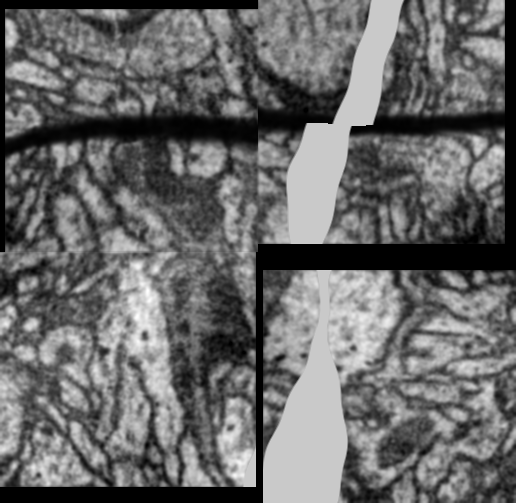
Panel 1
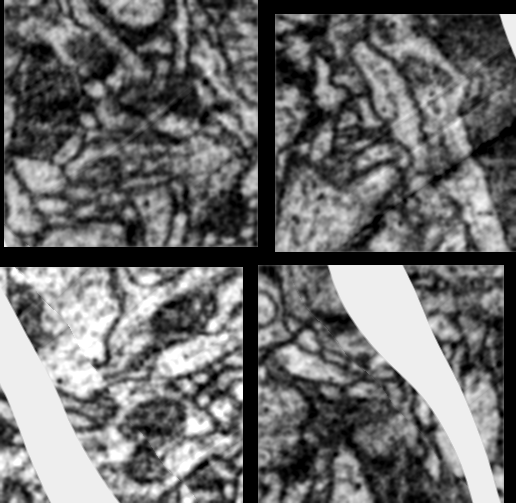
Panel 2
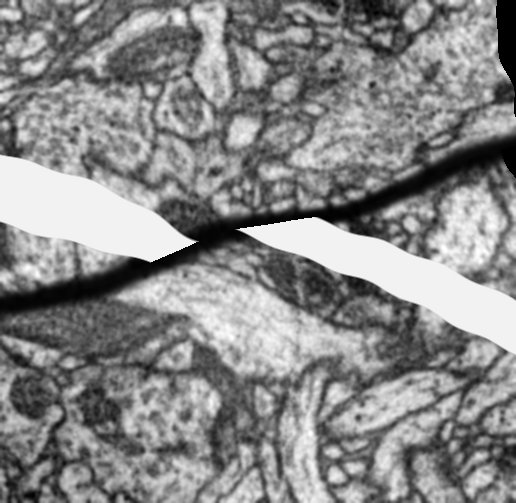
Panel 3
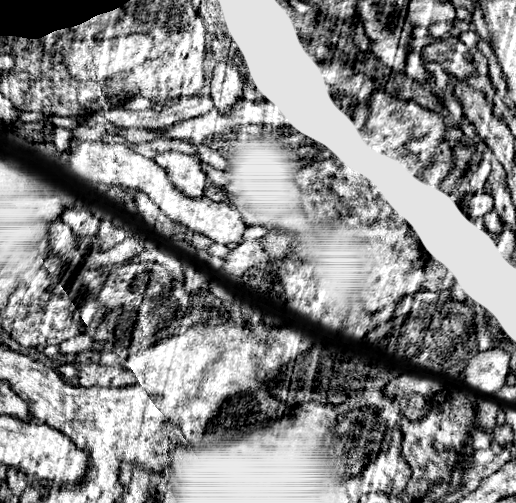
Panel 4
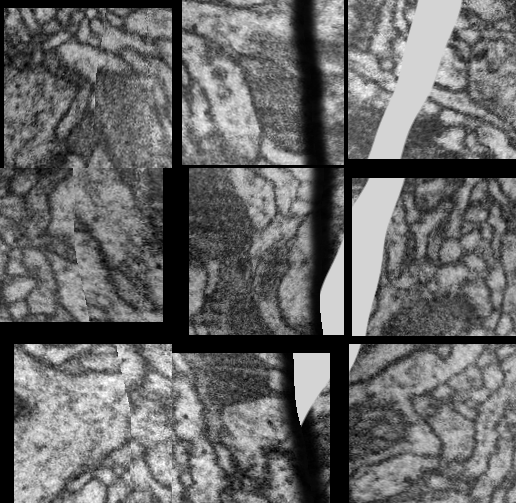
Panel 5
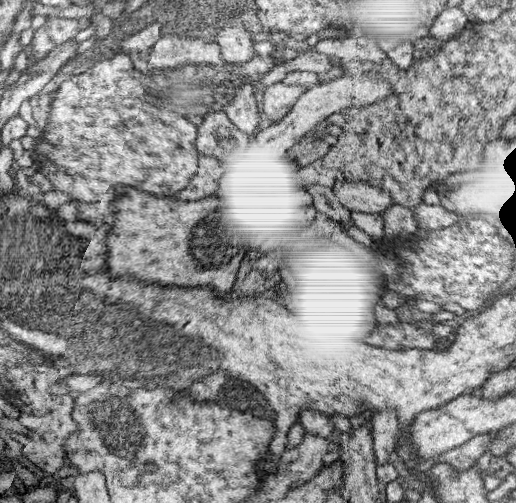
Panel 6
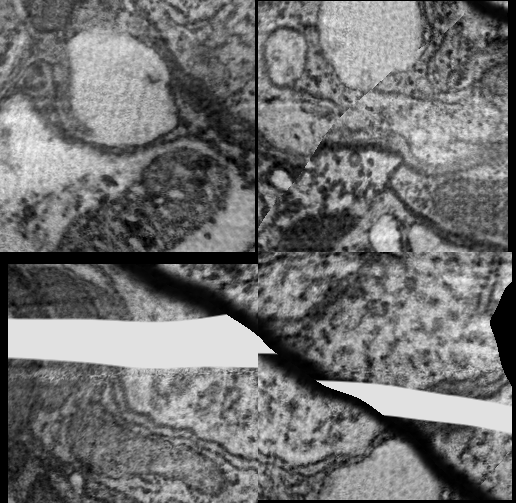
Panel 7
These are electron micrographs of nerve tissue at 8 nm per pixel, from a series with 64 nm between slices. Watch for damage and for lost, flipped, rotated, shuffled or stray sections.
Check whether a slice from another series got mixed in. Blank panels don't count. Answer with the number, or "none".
7

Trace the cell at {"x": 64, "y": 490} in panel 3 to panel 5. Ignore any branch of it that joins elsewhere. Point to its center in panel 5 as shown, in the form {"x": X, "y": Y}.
{"x": 380, "y": 481}

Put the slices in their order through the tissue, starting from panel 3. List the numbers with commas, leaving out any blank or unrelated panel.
3, 6, 4, 5, 2, 1

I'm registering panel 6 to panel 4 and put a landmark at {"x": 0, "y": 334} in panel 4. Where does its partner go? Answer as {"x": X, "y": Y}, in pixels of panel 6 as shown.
{"x": 499, "y": 296}

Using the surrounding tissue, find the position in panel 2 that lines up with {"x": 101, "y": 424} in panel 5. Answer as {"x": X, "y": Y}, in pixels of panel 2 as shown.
{"x": 364, "y": 217}

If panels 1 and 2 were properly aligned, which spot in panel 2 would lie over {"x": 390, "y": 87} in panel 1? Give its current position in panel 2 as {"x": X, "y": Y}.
{"x": 171, "y": 22}

